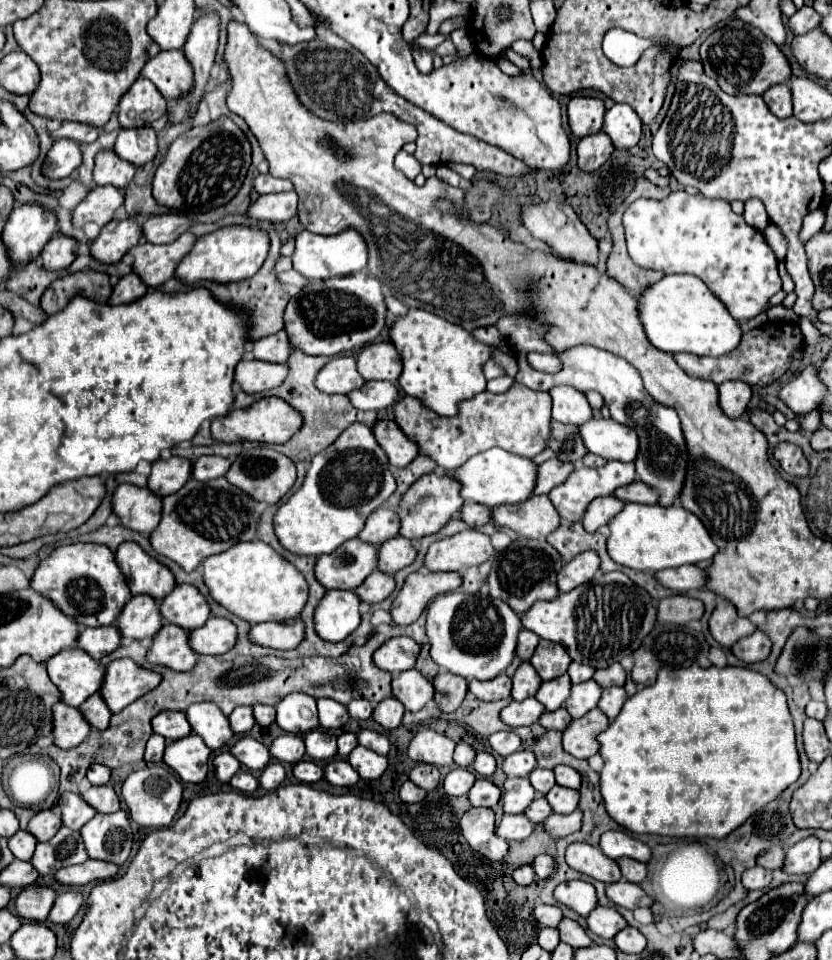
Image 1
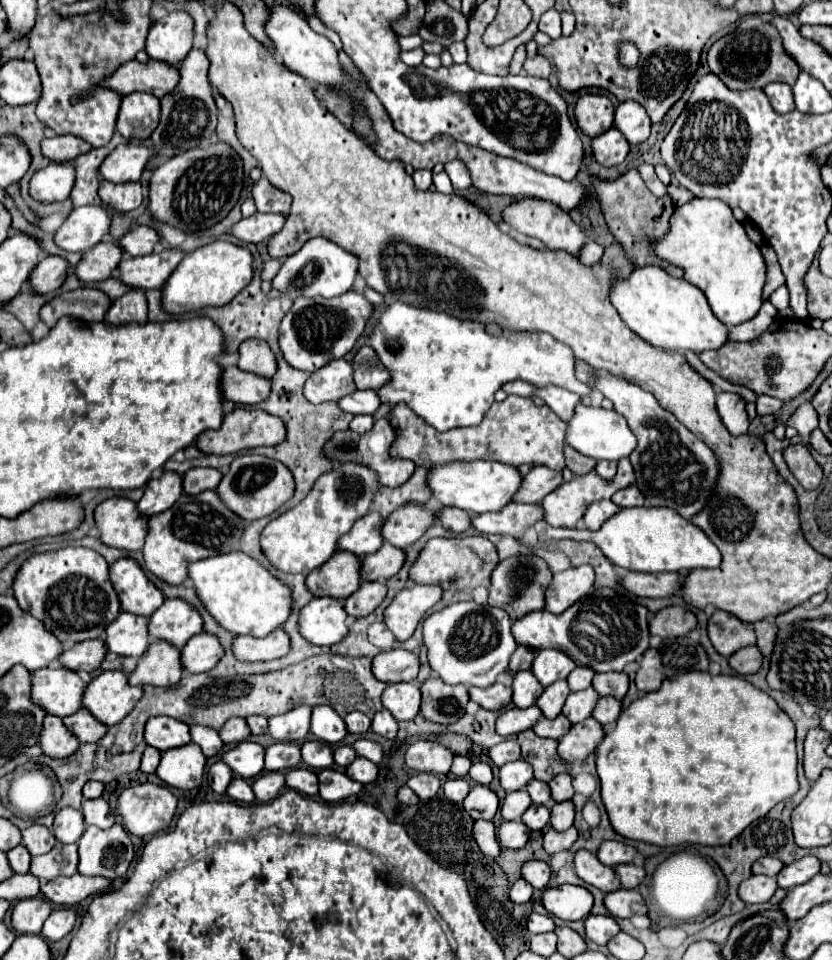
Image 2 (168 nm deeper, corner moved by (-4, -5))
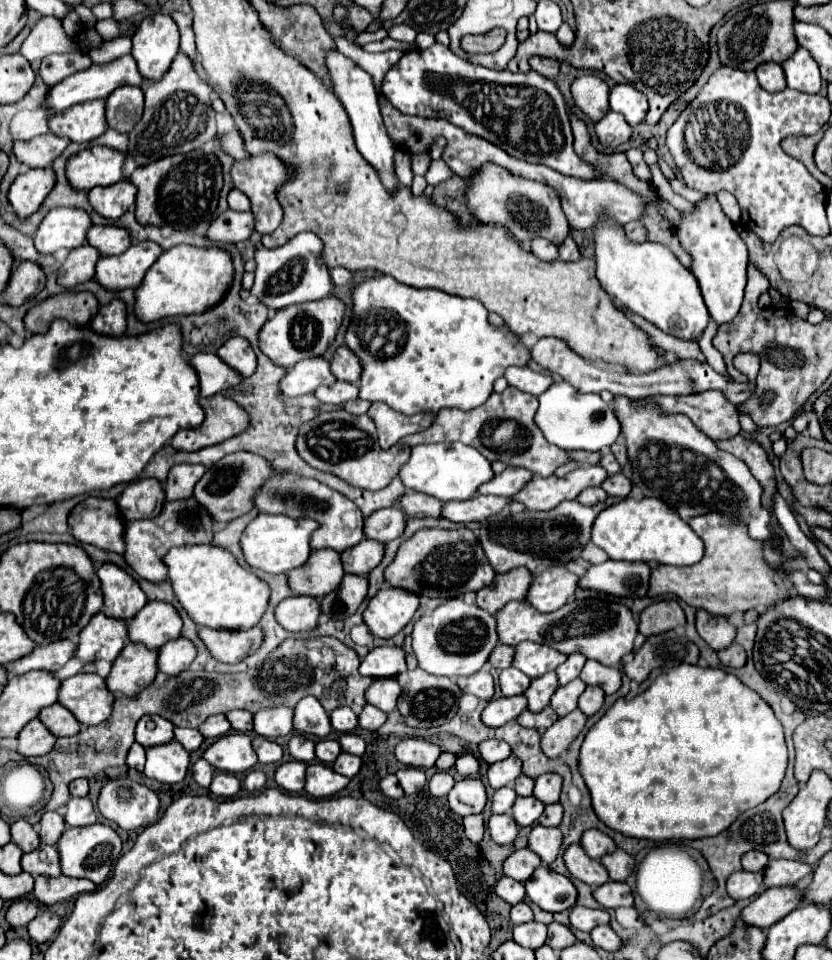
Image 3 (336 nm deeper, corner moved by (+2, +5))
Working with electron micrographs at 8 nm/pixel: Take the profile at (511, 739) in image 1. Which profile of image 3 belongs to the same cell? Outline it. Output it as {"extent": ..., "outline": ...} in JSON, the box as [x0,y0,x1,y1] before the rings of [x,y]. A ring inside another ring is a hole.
{"extent":[478,740,510,764],"outline":[[[486,740],[478,746],[480,750],[480,756],[488,762],[488,764],[494,764],[494,762],[500,762],[504,758],[510,756],[510,746],[504,744],[502,740]]]}

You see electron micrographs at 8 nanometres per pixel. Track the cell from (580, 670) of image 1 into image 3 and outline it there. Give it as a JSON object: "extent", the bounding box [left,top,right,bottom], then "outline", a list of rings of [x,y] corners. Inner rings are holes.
{"extent":[556,654,586,686],"outline":[[[570,654],[568,660],[556,668],[556,674],[558,674],[560,684],[564,686],[564,684],[572,682],[574,678],[578,678],[578,674],[580,674],[584,662],[586,662],[586,658],[584,658],[582,654]]]}

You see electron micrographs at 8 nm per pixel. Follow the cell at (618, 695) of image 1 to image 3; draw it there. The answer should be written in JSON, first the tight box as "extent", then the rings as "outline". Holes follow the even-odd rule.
{"extent":[578,686,604,716],"outline":[[[586,686],[586,690],[582,692],[580,700],[578,700],[578,708],[586,714],[592,716],[596,714],[604,704],[604,692],[598,686]]]}

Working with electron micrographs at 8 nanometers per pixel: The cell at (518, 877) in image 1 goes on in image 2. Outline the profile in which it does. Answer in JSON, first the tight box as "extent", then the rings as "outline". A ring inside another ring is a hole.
{"extent":[510,878,534,904],"outline":[[[520,878],[514,882],[514,886],[510,890],[510,900],[516,904],[524,904],[532,898],[532,892],[534,892],[534,888],[528,886],[528,882],[524,882],[524,878]]]}

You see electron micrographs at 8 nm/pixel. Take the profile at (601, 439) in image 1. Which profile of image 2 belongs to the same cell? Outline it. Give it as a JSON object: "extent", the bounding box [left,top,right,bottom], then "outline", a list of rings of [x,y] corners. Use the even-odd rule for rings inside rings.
{"extent":[566,404,636,460],"outline":[[[578,404],[574,418],[568,422],[568,428],[570,428],[570,432],[566,434],[566,444],[576,448],[580,454],[596,458],[596,460],[628,458],[636,448],[636,436],[628,428],[626,420],[614,410]]]}

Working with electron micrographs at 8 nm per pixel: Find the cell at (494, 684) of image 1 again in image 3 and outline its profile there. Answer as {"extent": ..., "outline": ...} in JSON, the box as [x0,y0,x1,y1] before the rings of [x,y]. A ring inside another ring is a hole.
{"extent":[458,668,494,700],"outline":[[[486,668],[478,670],[474,676],[458,678],[458,686],[462,692],[474,694],[480,700],[492,700],[492,696],[494,696],[494,680]]]}

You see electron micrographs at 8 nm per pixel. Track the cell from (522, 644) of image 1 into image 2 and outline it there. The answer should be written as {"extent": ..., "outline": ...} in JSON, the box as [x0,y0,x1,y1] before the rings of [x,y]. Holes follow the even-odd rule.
{"extent":[510,646,534,672],"outline":[[[518,646],[516,652],[512,654],[510,670],[512,670],[512,672],[530,670],[530,666],[532,666],[532,658],[534,658],[534,650],[532,650],[532,648],[528,648],[528,646]]]}

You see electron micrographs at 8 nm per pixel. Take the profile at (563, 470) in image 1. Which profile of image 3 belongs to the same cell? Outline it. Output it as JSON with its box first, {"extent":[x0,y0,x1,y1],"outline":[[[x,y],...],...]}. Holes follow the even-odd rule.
{"extent":[478,468,532,498],"outline":[[[506,468],[500,474],[494,474],[494,480],[488,484],[482,484],[478,488],[478,494],[494,494],[494,496],[506,496],[512,498],[522,486],[532,478],[532,472],[526,472],[524,468]]]}

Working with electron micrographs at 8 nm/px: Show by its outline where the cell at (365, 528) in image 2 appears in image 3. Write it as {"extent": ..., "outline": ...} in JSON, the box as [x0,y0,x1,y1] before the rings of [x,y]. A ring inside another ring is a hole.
{"extent":[254,470,364,552],"outline":[[[274,470],[272,476],[258,488],[254,496],[254,508],[260,514],[284,514],[290,518],[310,518],[318,522],[318,528],[310,536],[310,544],[314,550],[322,548],[332,548],[336,552],[344,552],[346,548],[352,548],[364,538],[364,516],[354,506],[346,496],[340,492],[328,488],[326,484],[314,480],[314,478],[304,478],[304,476],[294,476],[290,472],[278,472]]]}

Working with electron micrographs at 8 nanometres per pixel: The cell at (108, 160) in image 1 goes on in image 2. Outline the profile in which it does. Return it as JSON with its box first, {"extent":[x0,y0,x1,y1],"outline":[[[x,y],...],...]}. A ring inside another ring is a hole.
{"extent":[98,182,142,210],"outline":[[[100,182],[100,190],[98,190],[100,198],[104,204],[112,206],[114,210],[134,210],[142,204],[142,190],[140,190],[140,182],[122,182],[122,184],[114,184],[114,182]]]}

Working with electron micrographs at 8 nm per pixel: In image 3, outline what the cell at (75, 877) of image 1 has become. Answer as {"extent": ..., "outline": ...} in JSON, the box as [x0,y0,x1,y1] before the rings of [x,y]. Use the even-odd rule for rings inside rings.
{"extent":[34,876,96,906],"outline":[[[38,876],[34,884],[34,898],[46,906],[58,904],[68,900],[70,896],[78,896],[84,892],[94,892],[96,886],[90,880],[80,880],[80,878],[68,878],[68,876],[58,876],[58,878],[46,878]]]}

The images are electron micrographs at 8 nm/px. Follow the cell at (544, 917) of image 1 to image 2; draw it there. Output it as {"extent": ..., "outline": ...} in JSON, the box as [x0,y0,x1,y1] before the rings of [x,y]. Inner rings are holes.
{"extent":[528,912,556,934],"outline":[[[532,912],[530,916],[528,916],[528,930],[532,932],[532,934],[540,934],[540,932],[552,932],[554,928],[556,928],[556,924],[554,924],[554,920],[550,918],[550,916],[544,916],[544,914],[536,914],[536,912]]]}

